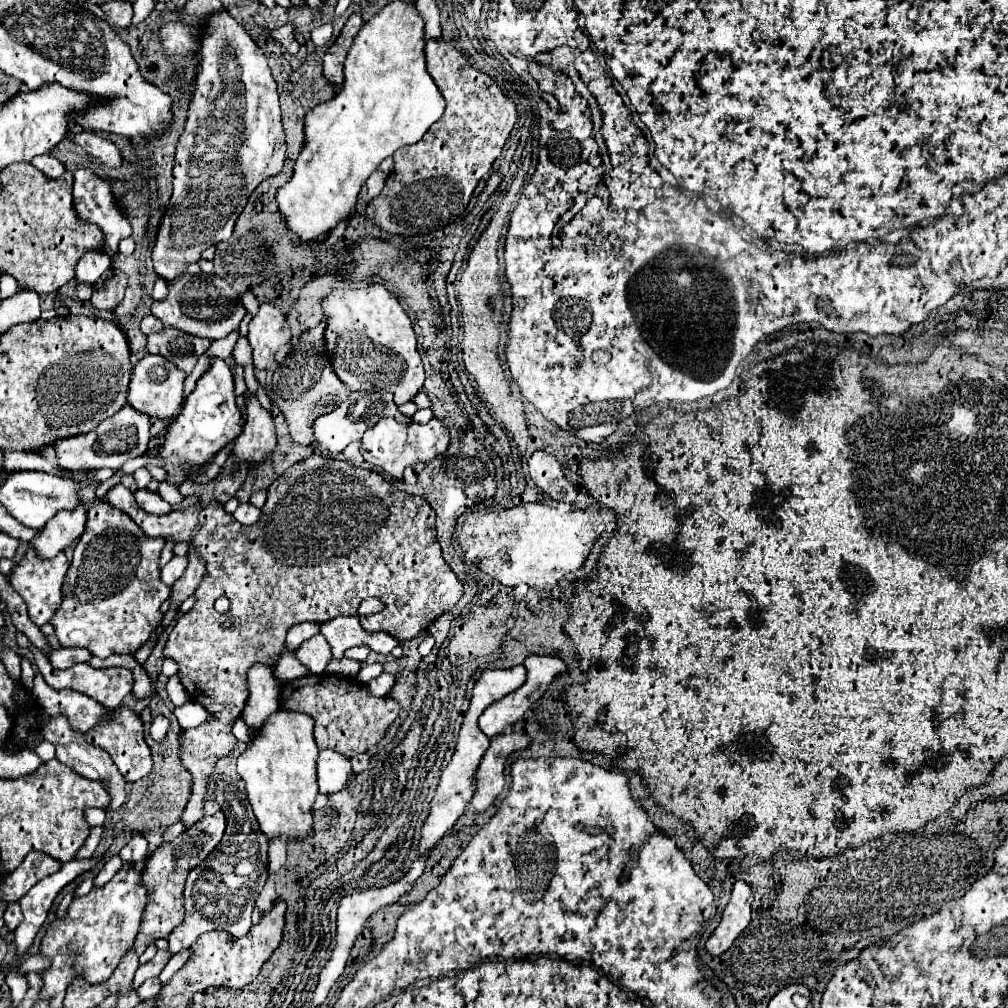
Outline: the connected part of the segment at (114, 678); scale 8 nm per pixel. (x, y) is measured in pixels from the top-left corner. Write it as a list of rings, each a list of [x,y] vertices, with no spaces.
[[[17,632],[16,643],[19,647],[30,648],[35,654],[35,664],[39,668],[39,672],[43,674],[45,682],[53,688],[73,688],[77,692],[85,692],[87,696],[93,696],[99,704],[115,708],[117,704],[121,704],[121,700],[125,698],[125,694],[131,692],[133,688],[133,674],[127,668],[93,668],[87,662],[75,664],[67,670],[53,670],[53,666],[49,664],[49,660],[45,656],[41,656],[41,652],[37,652],[37,648],[31,646],[28,638],[21,632]]]

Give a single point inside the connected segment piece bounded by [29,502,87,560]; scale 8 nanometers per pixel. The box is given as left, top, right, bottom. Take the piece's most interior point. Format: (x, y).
(67, 525)

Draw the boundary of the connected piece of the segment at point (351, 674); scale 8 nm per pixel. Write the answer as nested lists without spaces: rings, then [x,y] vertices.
[[[331,658],[329,662],[331,664],[327,664],[325,672],[331,674],[331,676],[337,676],[337,678],[355,678],[357,672],[359,672],[359,668],[361,668],[361,662],[349,660],[349,658],[341,658],[341,660]]]

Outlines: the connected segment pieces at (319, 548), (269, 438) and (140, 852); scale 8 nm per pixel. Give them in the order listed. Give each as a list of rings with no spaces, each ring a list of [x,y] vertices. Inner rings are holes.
[[[311,456],[307,460],[301,460],[297,464],[293,464],[289,470],[285,470],[285,474],[281,474],[271,486],[269,486],[269,496],[267,496],[267,502],[261,510],[261,518],[257,524],[253,526],[241,526],[233,514],[225,512],[223,504],[221,502],[211,502],[207,506],[203,506],[201,502],[195,502],[193,506],[185,508],[185,510],[171,510],[169,514],[163,514],[163,516],[157,516],[157,514],[149,514],[145,512],[143,508],[137,506],[135,498],[133,498],[133,492],[129,488],[125,488],[123,484],[117,484],[115,488],[111,488],[105,496],[113,506],[121,508],[125,514],[129,514],[133,518],[133,522],[151,538],[165,538],[165,540],[173,540],[175,544],[179,542],[185,542],[189,546],[195,546],[199,558],[205,562],[205,576],[199,584],[199,588],[195,590],[195,596],[197,596],[197,602],[195,606],[179,618],[179,622],[175,624],[175,628],[171,630],[167,642],[165,642],[165,656],[167,658],[173,658],[177,664],[179,664],[179,672],[177,676],[181,678],[185,690],[191,694],[191,700],[203,704],[211,714],[213,714],[213,720],[207,722],[207,724],[201,724],[197,728],[191,728],[191,730],[185,730],[183,736],[181,736],[181,762],[185,764],[185,768],[193,774],[193,794],[189,798],[189,804],[181,816],[181,820],[185,822],[185,828],[189,828],[191,824],[195,824],[201,814],[203,814],[203,802],[205,802],[205,792],[207,792],[207,776],[211,774],[211,770],[215,770],[215,760],[219,756],[225,756],[233,750],[235,746],[235,736],[231,734],[231,724],[235,718],[241,716],[241,710],[245,706],[245,700],[249,696],[249,690],[247,690],[247,670],[251,668],[253,662],[263,662],[263,664],[269,664],[269,666],[275,666],[277,658],[279,658],[279,652],[281,652],[281,646],[285,644],[285,634],[287,630],[293,626],[293,624],[299,624],[299,622],[327,622],[327,620],[333,620],[337,616],[355,616],[361,620],[361,626],[367,630],[367,632],[389,632],[391,636],[395,636],[399,642],[405,642],[405,640],[411,640],[415,638],[419,632],[423,632],[435,618],[439,618],[441,614],[445,614],[447,610],[451,610],[457,600],[463,596],[463,584],[459,582],[459,578],[453,574],[453,570],[447,566],[447,562],[443,560],[441,556],[441,546],[437,544],[435,540],[435,516],[433,516],[433,508],[429,508],[429,502],[427,500],[387,500],[387,480],[377,480],[377,472],[371,472],[371,470],[365,470],[365,468],[353,468],[351,464],[347,462],[339,462],[339,460],[331,460],[331,458],[323,458],[323,456]],[[219,596],[227,596],[231,600],[231,608],[227,614],[219,614],[215,608],[213,608],[213,602],[219,598]],[[365,598],[379,598],[385,608],[377,614],[369,614],[369,616],[361,616],[357,610],[361,606],[361,602]]]
[[[245,390],[243,396],[247,402],[247,422],[243,432],[235,440],[233,454],[237,460],[259,464],[267,460],[267,456],[275,450],[275,426],[271,414],[249,390]]]
[[[135,834],[133,838],[129,838],[129,842],[123,846],[123,850],[119,852],[121,860],[125,862],[139,862],[141,858],[147,856],[147,838],[141,834]]]

